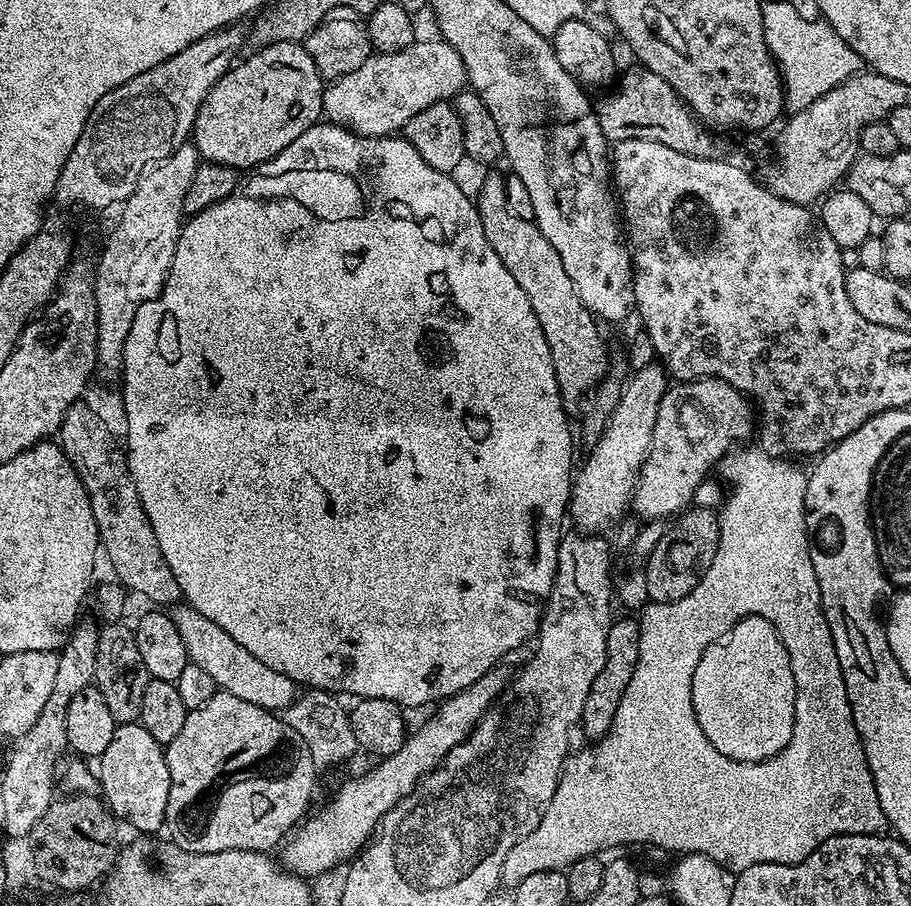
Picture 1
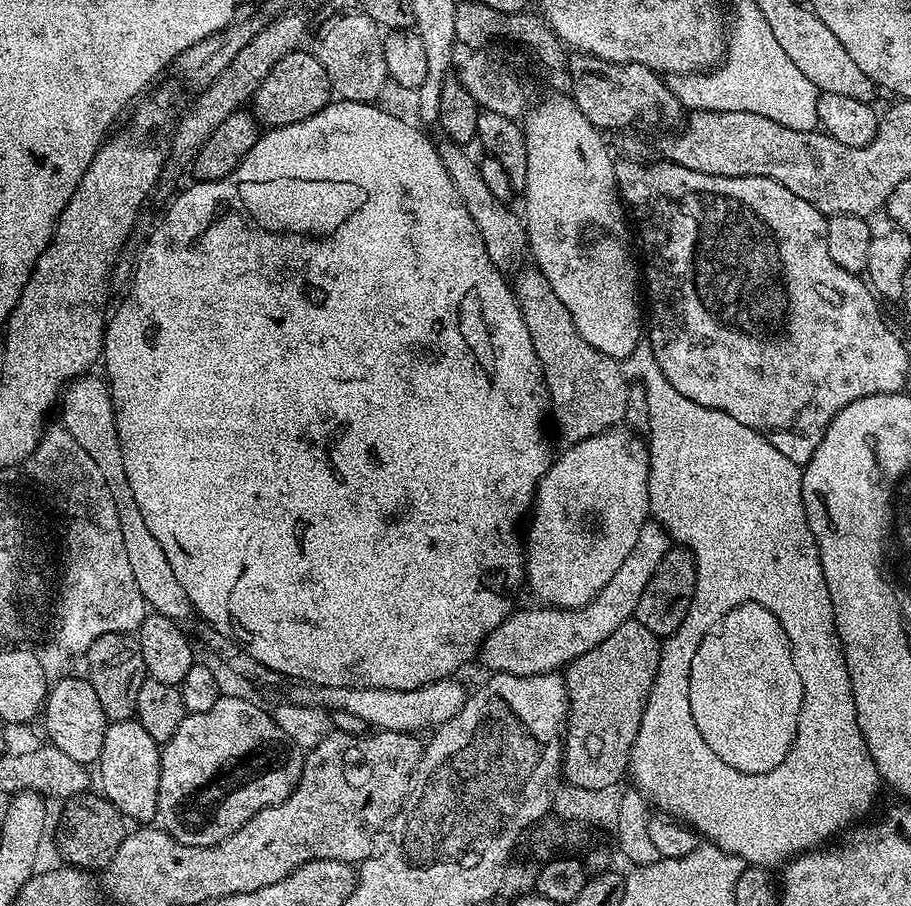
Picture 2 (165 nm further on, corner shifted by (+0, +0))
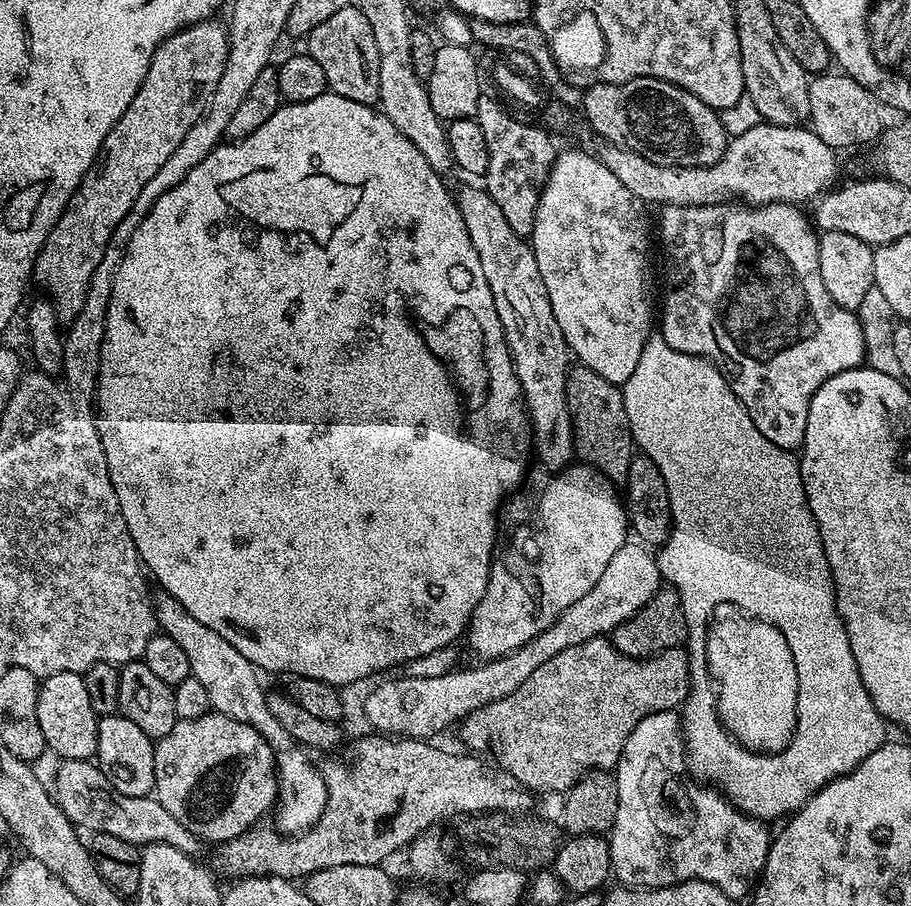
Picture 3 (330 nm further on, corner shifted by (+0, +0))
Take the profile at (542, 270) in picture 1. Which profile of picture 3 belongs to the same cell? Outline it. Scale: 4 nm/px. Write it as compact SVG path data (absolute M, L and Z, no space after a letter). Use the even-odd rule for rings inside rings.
M572 366L568 369L566 402L572 419L572 442L575 455L589 468L595 468L597 472L602 473L607 480L623 482L630 470L630 462L634 455L634 441L626 418L623 391L617 385L606 382L602 374L594 374L594 370L583 366Z

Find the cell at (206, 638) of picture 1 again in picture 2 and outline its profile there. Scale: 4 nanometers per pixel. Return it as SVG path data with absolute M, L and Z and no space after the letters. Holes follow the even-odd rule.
M449 678L447 680L439 680L433 684L422 686L418 690L382 690L381 688L347 688L346 686L311 686L301 687L299 703L308 705L311 708L325 709L329 713L335 714L345 712L354 718L362 718L365 726L372 730L381 732L411 732L413 734L423 733L423 728L427 730L435 729L441 724L445 724L450 718L454 718L454 714L458 714L458 710L462 710L466 699L466 691L459 684L459 679Z

